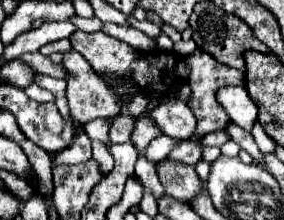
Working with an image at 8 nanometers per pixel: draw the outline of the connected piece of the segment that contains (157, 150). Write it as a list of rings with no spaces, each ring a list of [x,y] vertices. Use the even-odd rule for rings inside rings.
[[[162,134],[162,136],[154,138],[154,140],[148,144],[146,156],[148,156],[148,160],[152,160],[152,162],[160,162],[160,160],[168,158],[168,154],[170,154],[178,144],[180,144],[178,140],[174,140],[174,138]]]

